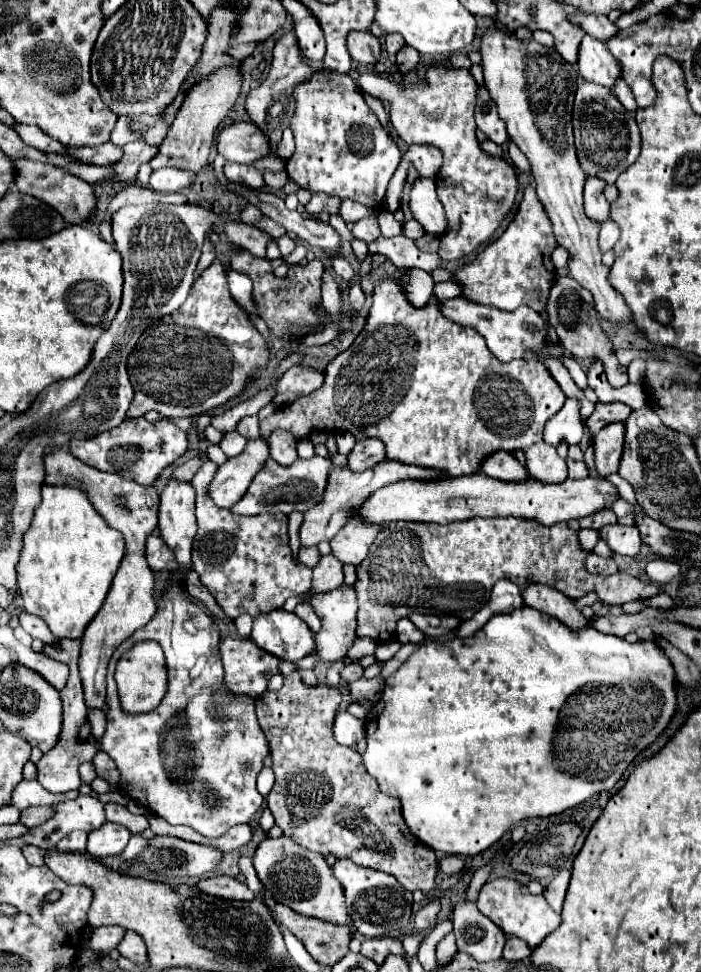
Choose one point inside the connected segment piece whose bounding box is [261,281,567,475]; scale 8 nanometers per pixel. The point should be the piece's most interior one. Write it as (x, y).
(430, 390)

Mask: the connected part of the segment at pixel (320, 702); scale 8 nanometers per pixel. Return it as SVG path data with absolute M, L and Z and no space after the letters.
M295 671L283 677L279 691L265 689L257 699L257 719L269 741L275 785L267 805L283 835L317 853L349 857L355 863L393 875L405 889L429 893L439 871L435 851L417 845L401 817L401 803L381 793L363 771L361 755L335 743L331 723L341 703L341 691L327 685L309 687Z

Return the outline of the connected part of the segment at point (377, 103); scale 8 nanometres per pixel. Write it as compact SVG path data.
M369 95L364 96L364 99L366 101L366 103L368 104L368 106L372 109L372 111L376 114L376 116L378 117L381 125L383 126L384 130L390 135L392 136L392 129L389 128L389 119L386 118L386 111L385 108L382 104L382 102L374 97L371 97Z

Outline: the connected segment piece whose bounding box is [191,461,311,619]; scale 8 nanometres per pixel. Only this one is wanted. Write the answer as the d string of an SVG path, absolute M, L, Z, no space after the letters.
M207 461L191 479L197 493L195 515L199 523L199 531L193 541L193 569L197 571L201 583L215 595L221 609L233 619L241 613L259 615L279 609L285 599L307 593L311 589L311 569L293 561L287 535L287 515L263 513L257 517L241 517L231 515L229 509L215 507L207 495L215 471L217 465Z

